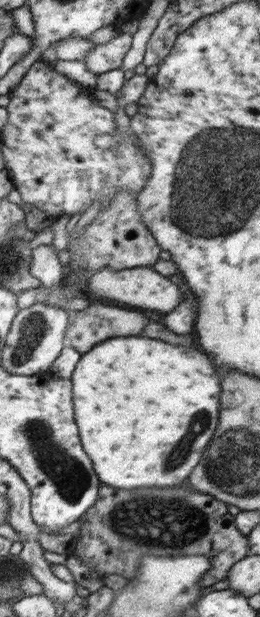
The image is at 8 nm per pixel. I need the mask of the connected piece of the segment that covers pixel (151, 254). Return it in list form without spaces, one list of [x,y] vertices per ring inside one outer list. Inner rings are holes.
[[[120,188],[113,193],[107,207],[99,211],[89,224],[77,231],[75,226],[66,233],[69,237],[66,251],[73,266],[67,272],[67,283],[81,284],[86,288],[87,280],[101,268],[111,270],[132,269],[135,267],[151,267],[157,261],[159,245],[155,244],[153,234],[143,225],[141,213],[137,211],[136,194]]]

